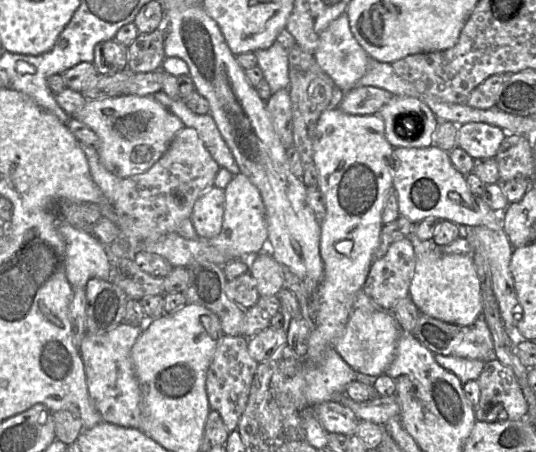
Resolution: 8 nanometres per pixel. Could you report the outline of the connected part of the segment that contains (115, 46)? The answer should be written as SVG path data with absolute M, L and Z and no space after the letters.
M115 39L97 43L92 64L99 75L110 76L127 68L127 49L128 47Z

